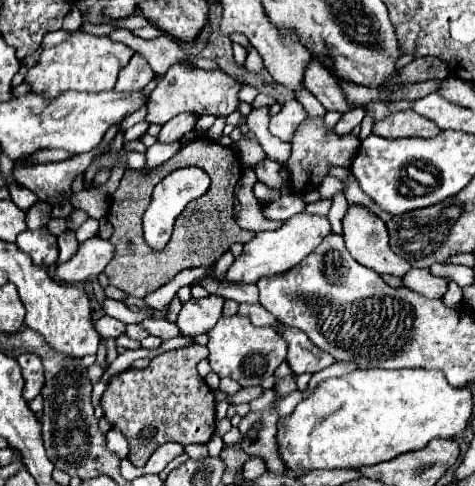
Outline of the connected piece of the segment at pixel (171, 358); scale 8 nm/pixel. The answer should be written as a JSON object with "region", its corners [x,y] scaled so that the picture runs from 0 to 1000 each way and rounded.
{"region":[[[408,708],[400,716],[379,720],[354,720],[337,733],[328,733],[312,757],[269,757],[227,782],[227,794],[215,811],[215,844],[219,860],[232,868],[232,877],[248,889],[257,889],[274,914],[269,947],[282,959],[303,959],[316,934],[345,909],[379,909],[379,914],[434,914],[451,885],[455,885],[455,823],[446,802],[434,794],[434,786],[417,774],[413,749],[438,737],[438,716]]]}

